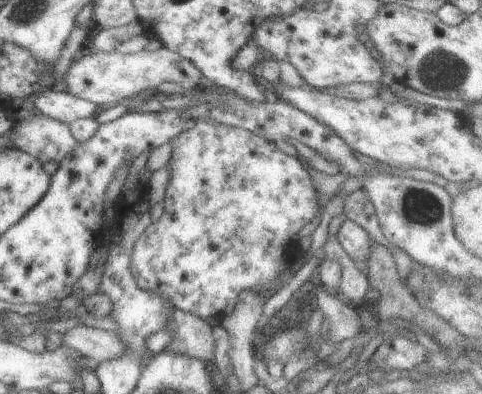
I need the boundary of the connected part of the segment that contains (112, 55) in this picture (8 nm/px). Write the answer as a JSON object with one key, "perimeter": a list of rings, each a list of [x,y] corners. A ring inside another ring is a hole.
{"perimeter":[[[161,46],[155,51],[139,50],[135,53],[123,53],[112,50],[90,54],[80,53],[70,65],[60,68],[63,71],[67,88],[63,91],[67,94],[79,96],[88,102],[94,102],[97,106],[115,106],[124,98],[134,98],[146,89],[155,90],[164,81],[171,81],[182,85],[187,92],[195,91],[206,82],[204,73],[196,68],[192,61],[181,57],[167,46]]]}

